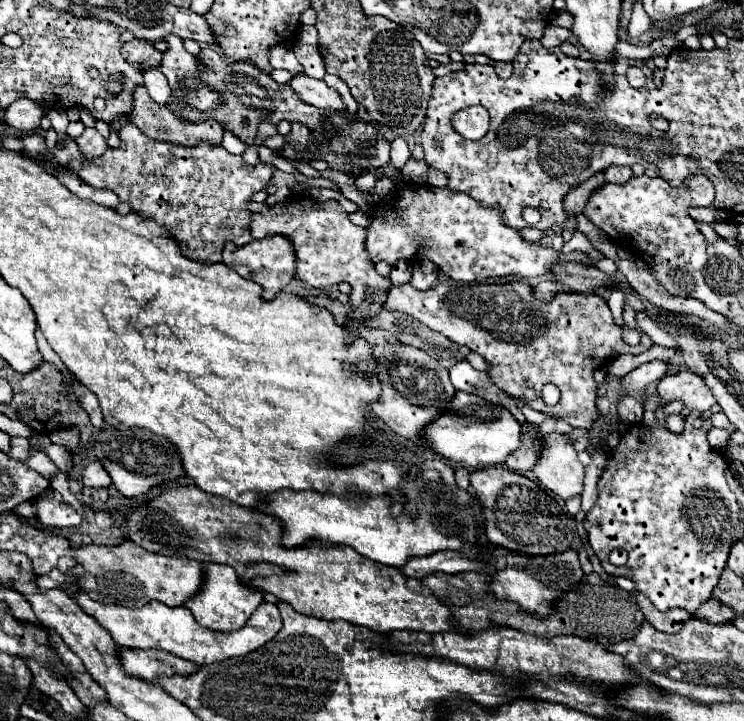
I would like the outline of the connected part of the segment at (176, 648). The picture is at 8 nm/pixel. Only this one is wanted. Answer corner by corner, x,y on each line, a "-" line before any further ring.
78,590
74,596
86,614
94,616
104,628
108,628
108,632
112,632
112,638
116,638
118,646
140,648
140,650
158,648
158,650
176,654
178,658
190,660
194,664
212,664
212,662
222,662
224,658
244,656
256,648
264,646
282,628
282,620
280,620
280,612
278,612
276,604
260,604
258,610
246,622
246,626
242,626
236,632
214,632
214,630
200,626
196,622
196,618
192,616
192,612
186,610
186,606
170,608
166,604
152,600
148,604
144,604
142,608
128,608
122,604
96,602
84,590

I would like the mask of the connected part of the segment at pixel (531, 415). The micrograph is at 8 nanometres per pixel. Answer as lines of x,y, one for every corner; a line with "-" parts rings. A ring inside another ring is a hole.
516,400
516,402
518,402
518,408
522,410
522,413
528,422
540,425
547,419
557,419
555,417
550,417
544,413
531,409
529,406
523,404
520,400

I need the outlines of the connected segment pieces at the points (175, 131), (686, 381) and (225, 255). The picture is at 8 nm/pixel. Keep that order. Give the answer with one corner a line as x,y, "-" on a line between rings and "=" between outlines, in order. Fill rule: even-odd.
138,84
134,88
134,94
132,94
132,112
130,112
128,118
130,118
132,124
136,124
144,134
148,134
154,140
186,144
186,146
188,144
196,144
200,140
208,140
208,142
216,142
216,144
222,142
222,126
216,120
206,120
206,122
198,122
198,124
180,120
178,116
174,116
174,112
166,104
156,104
150,98
150,94
146,92
144,84
=
682,370
674,376
664,376
658,384
658,394
664,400
664,404
670,404
674,400
682,402
684,414
690,414
698,410
700,414
706,412
712,404
716,404
712,392
704,384
704,380
690,370
=
282,234
266,236
262,240
252,240
244,246
236,246
236,244
228,242
224,246
224,252
222,252
222,262
226,266
230,266
232,270
236,270
246,280
254,280
256,284
260,284
264,288
264,298
276,298
278,292
284,290
288,286
288,282
294,280
294,274
296,274
294,246

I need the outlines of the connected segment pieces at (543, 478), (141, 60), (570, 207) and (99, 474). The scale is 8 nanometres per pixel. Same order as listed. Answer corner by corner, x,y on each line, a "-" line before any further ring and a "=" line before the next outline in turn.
546,434
546,448
542,450
534,476
548,490
564,500
580,496
584,490
584,466
566,434
=
136,38
122,46
121,54
130,66
134,66
138,70
148,70
148,68
160,66
160,60
162,60
162,54
152,46
152,42
136,40
=
598,172
598,174
594,174
592,178
584,180
580,186
576,186
572,192
568,192
568,196
564,196
564,210
566,210
570,216
578,216
578,214
584,210
590,192
592,192
596,186
602,186
604,182
606,182
606,178
604,178
602,172
=
92,460
84,472
82,472
82,480
86,486
92,486
92,488
106,488
112,484
108,472
104,470
104,466
98,462
98,460

